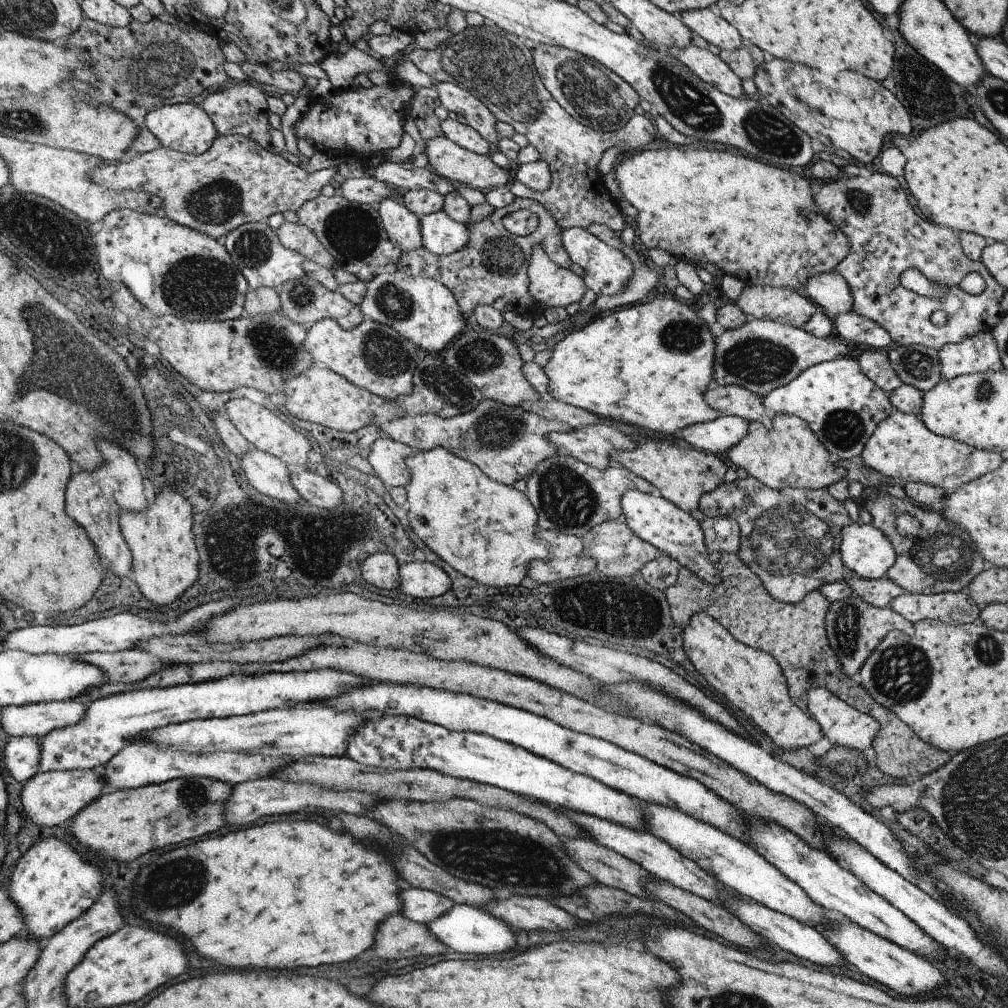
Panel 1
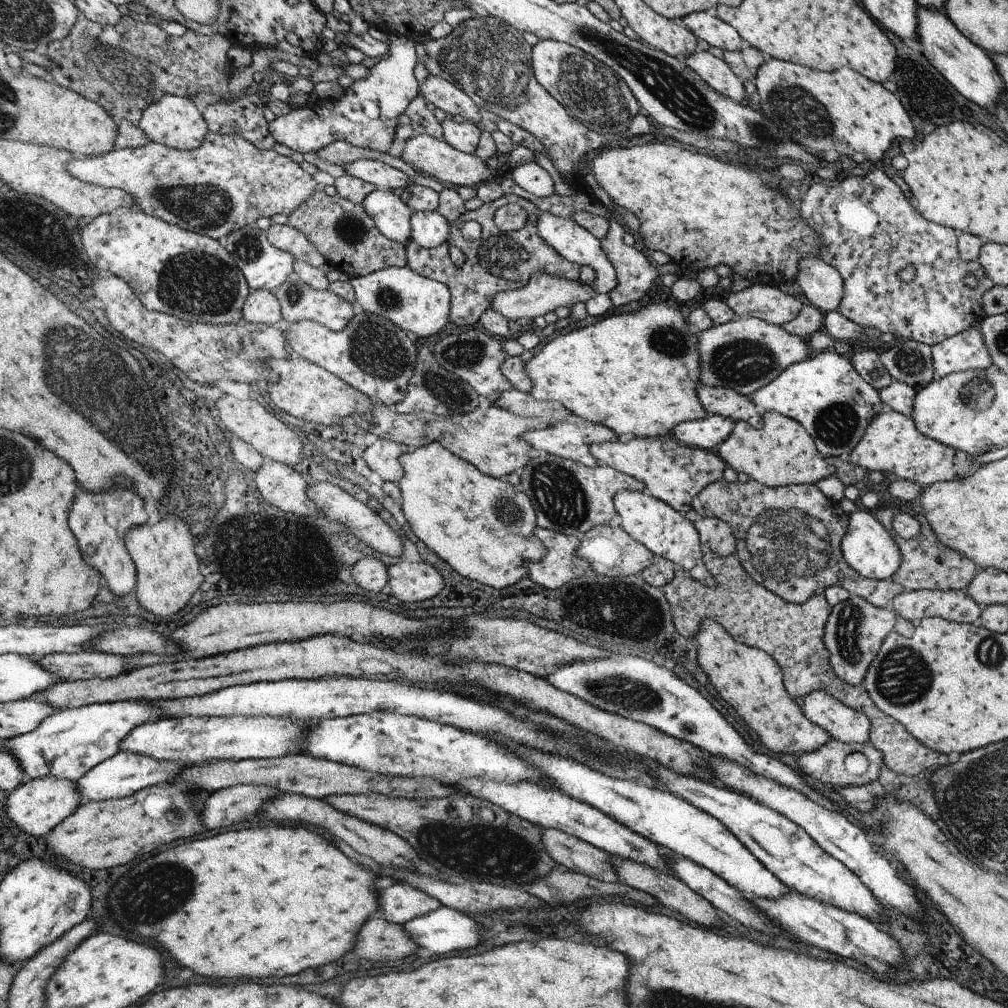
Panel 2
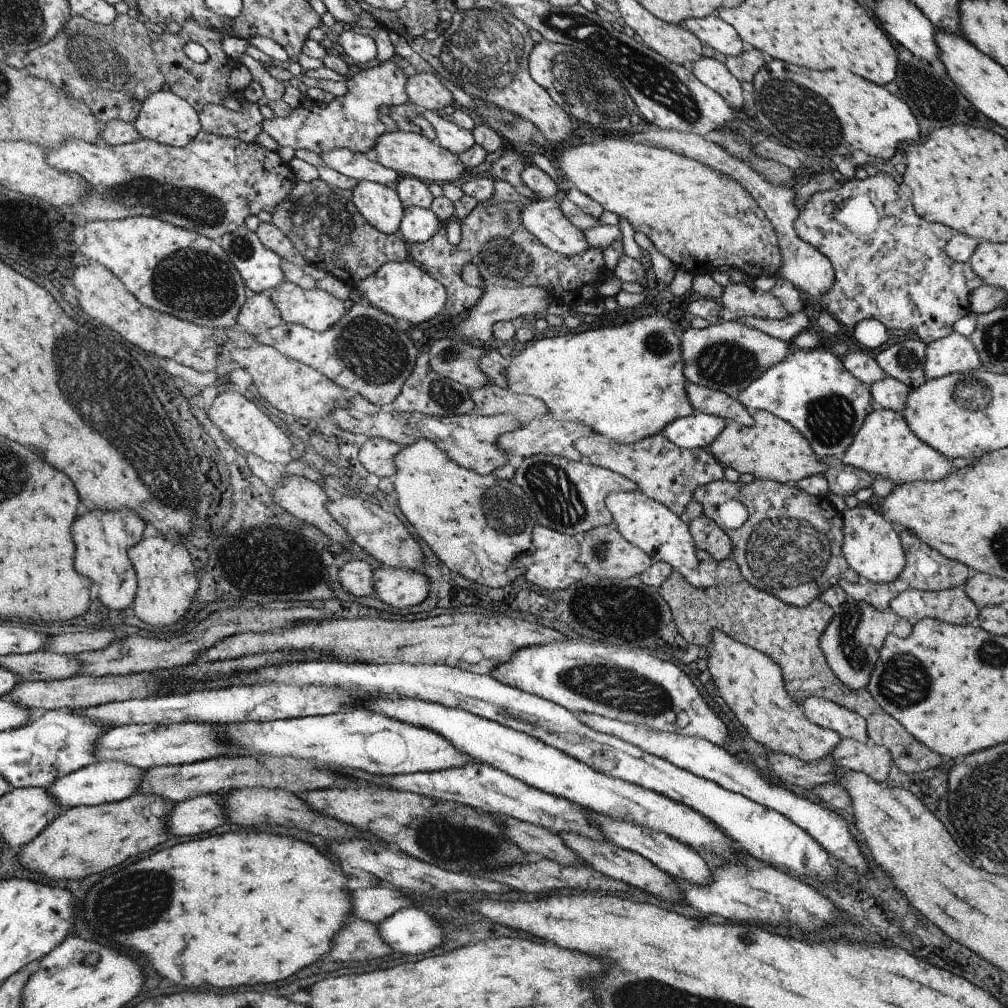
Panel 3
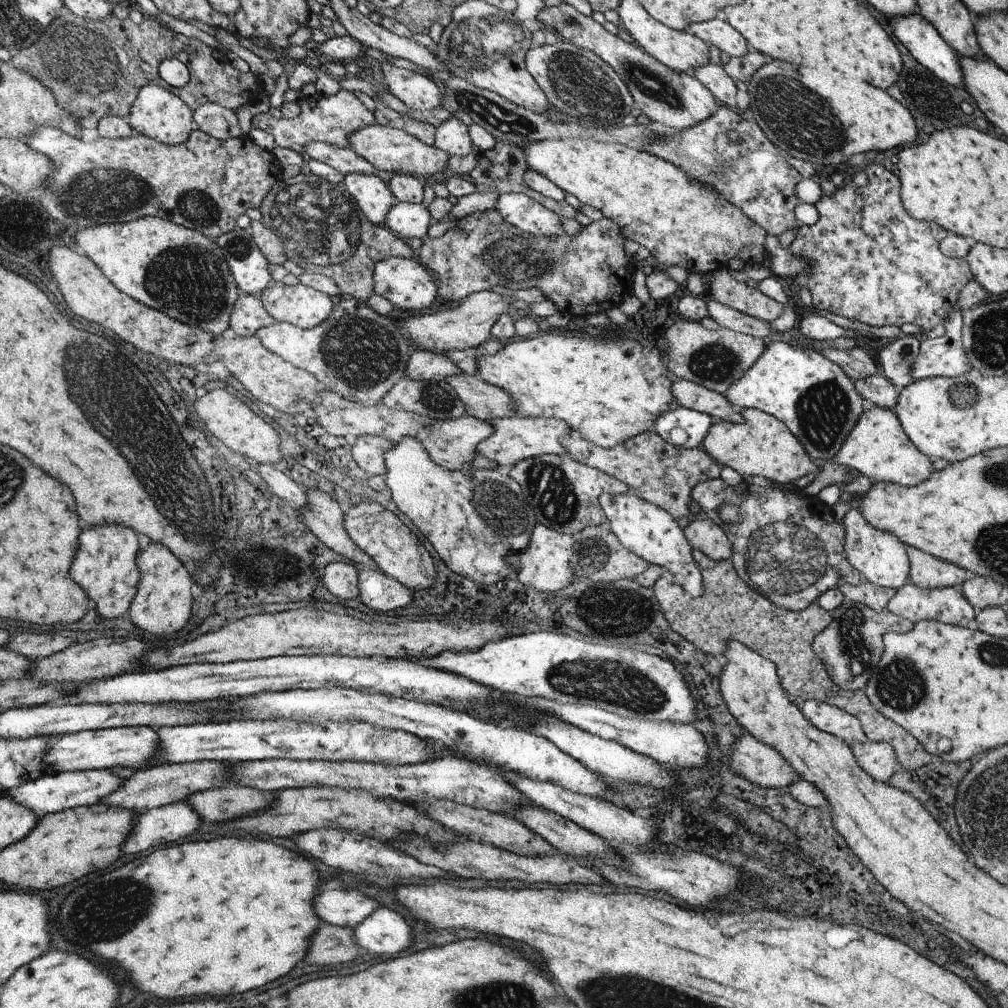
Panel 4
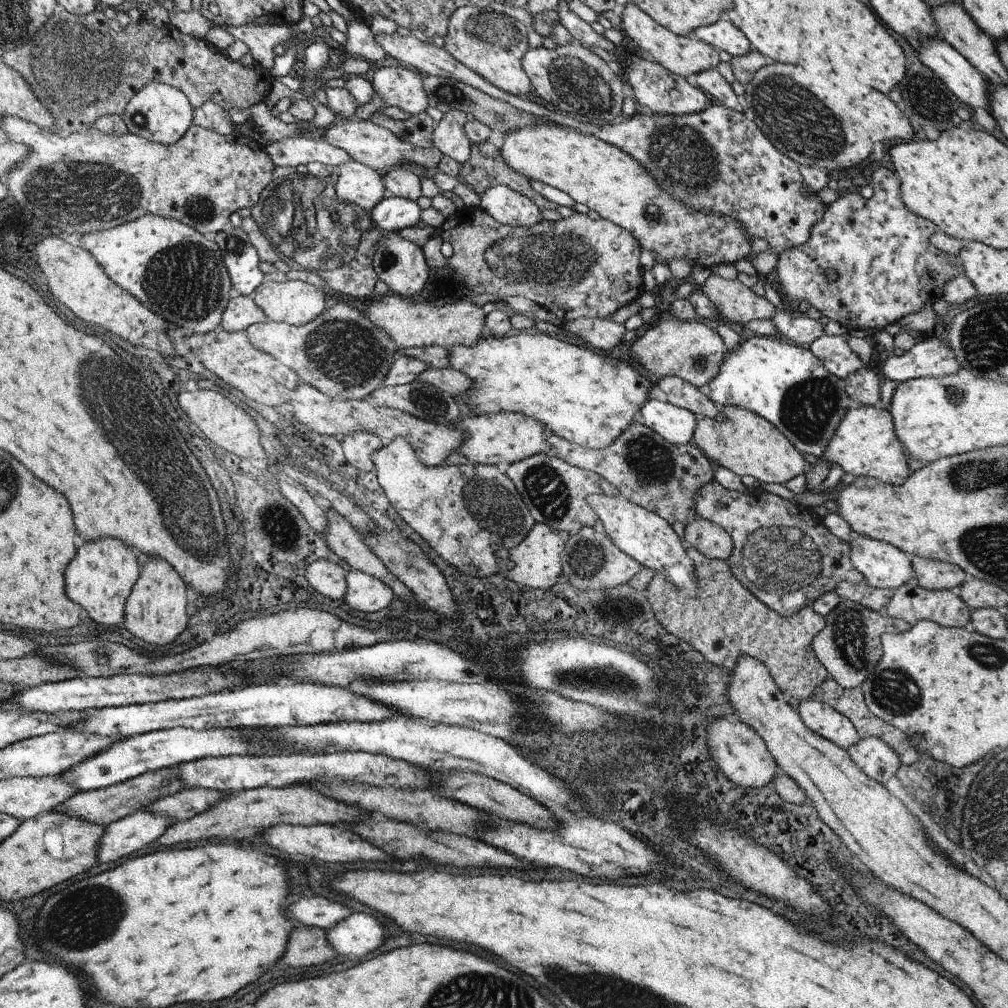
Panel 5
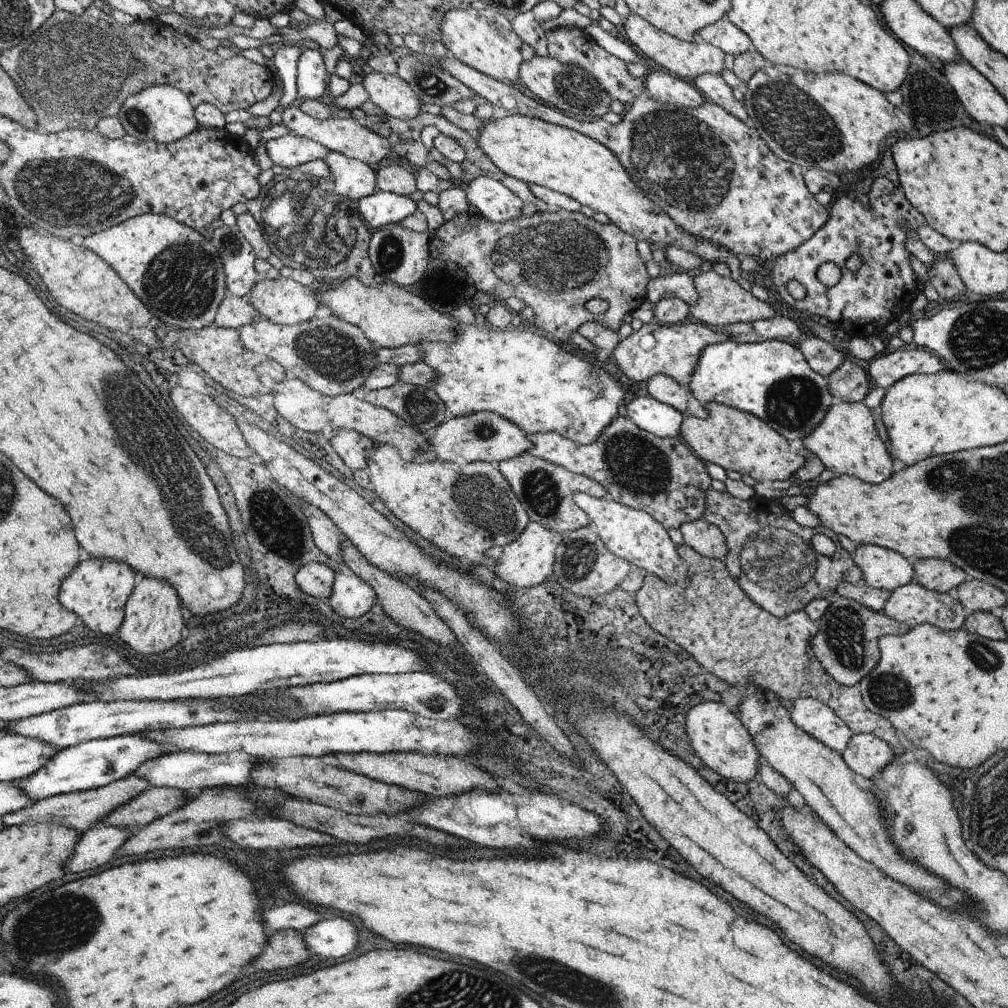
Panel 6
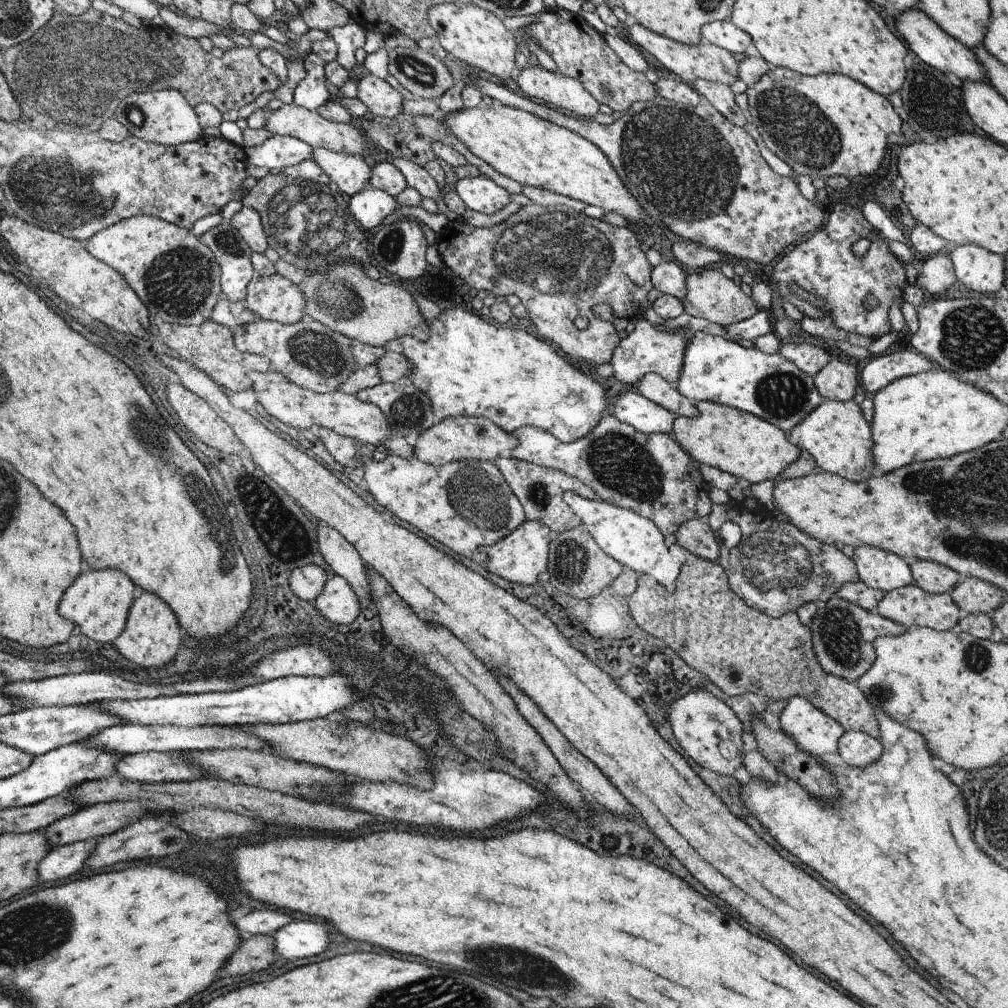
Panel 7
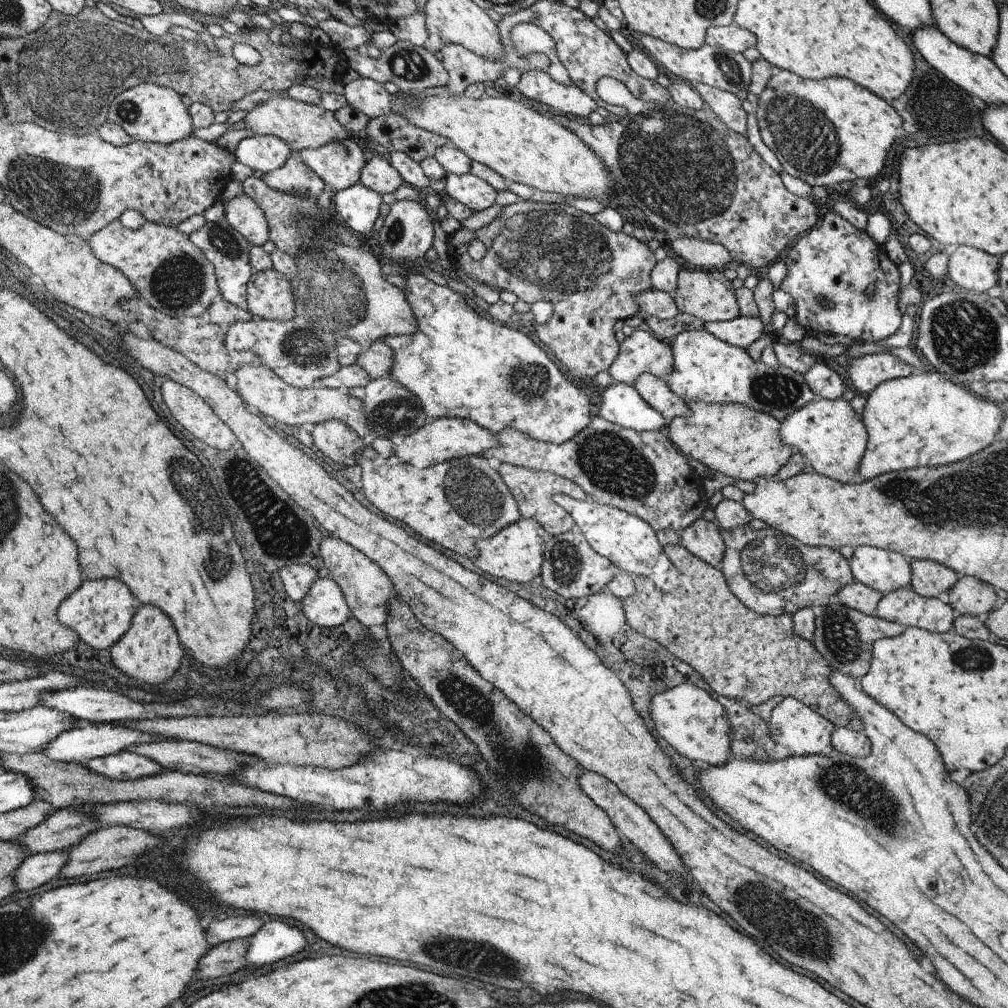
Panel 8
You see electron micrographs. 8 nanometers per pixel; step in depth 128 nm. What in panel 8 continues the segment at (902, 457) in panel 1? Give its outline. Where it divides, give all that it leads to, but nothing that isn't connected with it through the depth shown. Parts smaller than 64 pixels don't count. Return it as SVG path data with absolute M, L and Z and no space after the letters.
M817 397L781 422L780 436L784 444L802 453L812 468L831 479L852 482L865 455L868 431L863 418L843 397L822 399Z

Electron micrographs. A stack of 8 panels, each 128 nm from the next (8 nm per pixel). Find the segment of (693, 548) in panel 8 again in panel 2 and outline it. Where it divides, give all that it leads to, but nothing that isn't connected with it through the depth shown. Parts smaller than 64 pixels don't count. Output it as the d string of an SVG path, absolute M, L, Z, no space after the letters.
M702 517L694 522L701 546L722 556L734 555L737 549L732 527L718 517Z

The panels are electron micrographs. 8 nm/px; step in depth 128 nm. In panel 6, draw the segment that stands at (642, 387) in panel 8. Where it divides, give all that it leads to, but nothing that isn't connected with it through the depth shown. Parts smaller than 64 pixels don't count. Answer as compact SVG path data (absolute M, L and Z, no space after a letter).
M656 375L647 382L650 396L679 410L685 417L704 419L708 416L707 410L692 393L689 386L678 384L672 377Z

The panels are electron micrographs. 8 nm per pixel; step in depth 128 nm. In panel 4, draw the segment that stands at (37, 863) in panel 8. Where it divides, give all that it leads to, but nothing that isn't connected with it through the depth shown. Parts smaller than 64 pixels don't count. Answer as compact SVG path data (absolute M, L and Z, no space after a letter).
M186 801L148 809L138 814L133 833L125 842L124 853L136 854L160 844L176 842L204 825L196 809Z

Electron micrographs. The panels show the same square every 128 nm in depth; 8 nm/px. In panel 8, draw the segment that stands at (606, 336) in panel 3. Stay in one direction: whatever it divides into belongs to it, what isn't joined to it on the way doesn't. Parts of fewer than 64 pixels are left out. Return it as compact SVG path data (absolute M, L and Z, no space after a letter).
M412 274L406 279L405 295L413 308L416 318L418 318L419 330L411 335L386 337L382 341L384 341L393 352L393 367L391 368L390 376L419 398L424 413L427 414L429 420L442 417L470 419L495 434L504 429L518 429L522 433L527 433L527 435L530 435L532 438L554 444L562 444L563 442L569 441L590 424L591 418L593 417L590 396L586 394L583 387L576 386L577 381L570 381L566 378L566 374L562 373L562 370L556 366L552 358L542 350L540 345L538 345L538 343L536 344L536 341L532 341L526 334L520 332L519 329L514 330L514 328L504 326L500 321L491 322L488 318L483 318L474 308L466 303L461 294L453 292L448 286L439 286L419 274Z

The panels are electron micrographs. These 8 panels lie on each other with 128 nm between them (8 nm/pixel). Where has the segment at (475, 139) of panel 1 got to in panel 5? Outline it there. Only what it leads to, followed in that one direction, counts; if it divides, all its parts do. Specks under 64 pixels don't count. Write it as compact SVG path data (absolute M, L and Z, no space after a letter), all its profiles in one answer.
M448 111L433 130L433 146L461 165L468 162L474 152L473 144L465 131L465 122L465 112Z

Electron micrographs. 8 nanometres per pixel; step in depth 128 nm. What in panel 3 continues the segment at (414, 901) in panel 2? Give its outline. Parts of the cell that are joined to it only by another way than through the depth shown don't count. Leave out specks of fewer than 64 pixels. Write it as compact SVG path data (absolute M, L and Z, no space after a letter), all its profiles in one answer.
M380 884L378 888L356 890L352 894L354 902L354 916L379 925L386 918L390 918L396 911L412 906L412 900L396 888L385 888Z

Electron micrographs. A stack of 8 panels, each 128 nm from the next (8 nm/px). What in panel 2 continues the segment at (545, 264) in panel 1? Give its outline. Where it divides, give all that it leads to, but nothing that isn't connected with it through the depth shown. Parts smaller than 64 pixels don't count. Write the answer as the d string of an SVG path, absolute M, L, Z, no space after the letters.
M536 272L529 278L528 284L522 288L502 291L494 295L491 308L504 315L507 320L528 318L533 322L534 318L544 316L547 312L554 311L558 306L571 306L576 302L586 302L596 295L592 287L582 281L568 281L567 278Z

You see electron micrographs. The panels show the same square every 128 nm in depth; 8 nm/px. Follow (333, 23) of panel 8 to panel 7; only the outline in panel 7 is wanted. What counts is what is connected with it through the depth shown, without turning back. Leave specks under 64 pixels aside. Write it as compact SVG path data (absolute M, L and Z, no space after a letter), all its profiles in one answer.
M353 21L341 27L331 28L328 32L337 44L336 61L342 63L342 66L352 72L356 61L353 60L354 51L358 47L363 47L366 40L366 31L359 22Z

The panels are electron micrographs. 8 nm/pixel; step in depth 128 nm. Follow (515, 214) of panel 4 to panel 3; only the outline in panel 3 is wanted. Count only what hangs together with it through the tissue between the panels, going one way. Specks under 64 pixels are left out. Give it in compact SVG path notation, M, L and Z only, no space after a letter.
M557 186L558 192L550 198L530 206L519 203L523 225L550 250L567 257L583 255L592 247L584 233L563 213L560 202L566 197L566 192Z

